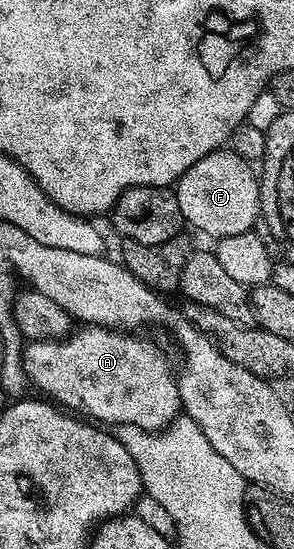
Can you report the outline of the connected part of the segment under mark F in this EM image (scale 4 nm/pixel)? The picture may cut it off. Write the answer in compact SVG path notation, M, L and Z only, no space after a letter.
M222 148L203 156L199 164L191 164L185 175L175 183L175 193L179 200L179 212L183 212L186 223L205 234L210 234L213 240L227 236L239 236L250 233L253 226L259 222L261 214L261 183L258 171L253 170L254 163L248 158L239 156L231 148Z

